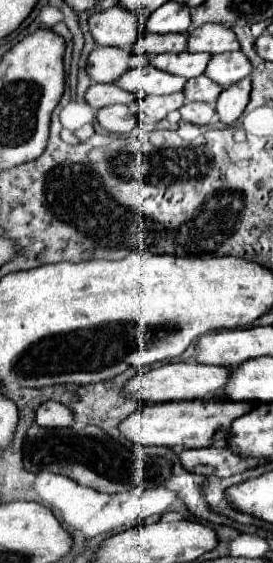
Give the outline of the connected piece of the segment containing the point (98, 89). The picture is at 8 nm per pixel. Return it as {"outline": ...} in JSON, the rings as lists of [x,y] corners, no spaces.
{"outline":[[[94,83],[86,91],[84,99],[92,109],[98,111],[98,109],[114,105],[114,103],[130,105],[132,101],[138,99],[138,95],[130,95],[130,91],[120,91],[120,87],[114,83]]]}

